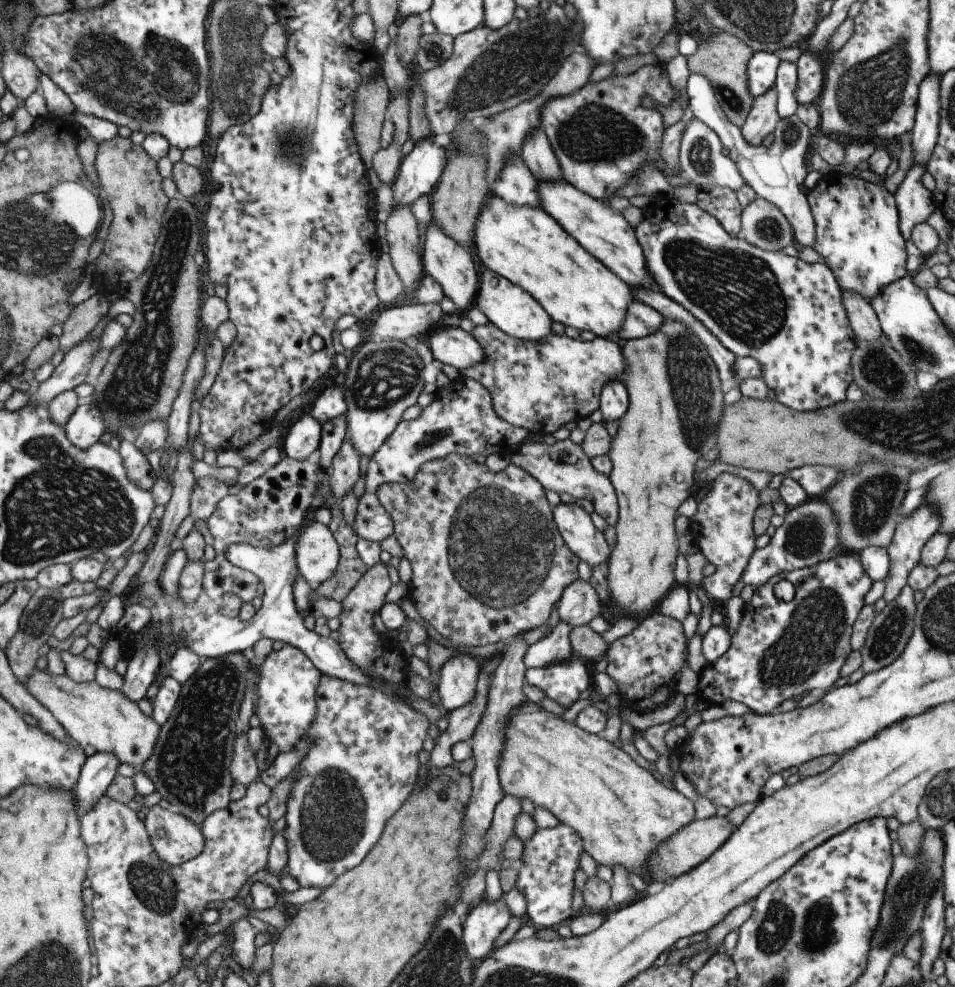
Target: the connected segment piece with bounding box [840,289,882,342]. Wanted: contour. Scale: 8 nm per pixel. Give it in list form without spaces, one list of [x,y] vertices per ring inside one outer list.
[[[841,289],[840,295],[851,330],[856,340],[874,341],[879,339],[882,333],[877,315],[867,298],[863,298],[856,292]]]

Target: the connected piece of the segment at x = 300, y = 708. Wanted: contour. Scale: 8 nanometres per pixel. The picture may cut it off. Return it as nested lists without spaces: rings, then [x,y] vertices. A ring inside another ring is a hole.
[[[283,644],[278,651],[271,651],[263,660],[259,668],[259,682],[257,682],[257,715],[263,733],[280,752],[293,750],[303,738],[306,730],[314,721],[315,687],[318,684],[320,672],[303,654],[302,650],[294,646]]]

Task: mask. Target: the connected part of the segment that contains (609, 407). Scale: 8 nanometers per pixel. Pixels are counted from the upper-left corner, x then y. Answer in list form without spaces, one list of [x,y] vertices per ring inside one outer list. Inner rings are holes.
[[[621,379],[607,381],[599,392],[599,412],[601,421],[618,421],[623,416],[628,405],[628,394]]]

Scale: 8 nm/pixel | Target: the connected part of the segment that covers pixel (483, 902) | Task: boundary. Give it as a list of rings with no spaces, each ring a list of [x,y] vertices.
[[[481,899],[463,919],[461,942],[469,960],[481,960],[491,953],[491,944],[507,926],[511,913],[500,899]]]

